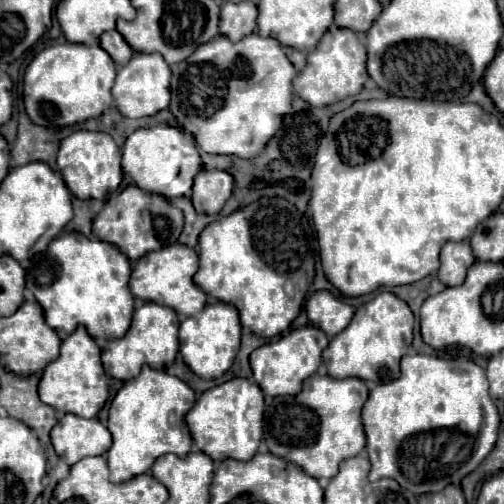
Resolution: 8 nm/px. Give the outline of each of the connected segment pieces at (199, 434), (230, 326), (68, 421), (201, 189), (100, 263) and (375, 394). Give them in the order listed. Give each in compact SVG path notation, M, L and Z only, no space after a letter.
M233 378L225 384L209 388L185 416L193 444L211 460L249 460L257 452L265 433L266 404L261 388L247 378Z
M223 302L205 306L199 314L185 318L179 328L179 342L181 342L183 360L197 376L201 376L205 380L221 378L231 368L233 358L239 352L239 338L241 338L239 314L233 306L223 304Z
M65 414L51 430L51 442L59 458L69 466L87 456L103 456L111 446L109 430L97 420Z
M203 168L193 184L193 206L201 214L219 214L233 190L233 176L223 170Z
M63 232L49 242L47 252L33 258L27 288L43 308L45 324L71 334L79 324L93 338L121 338L133 318L133 294L129 290L131 266L117 246L89 240L77 232Z
M407 354L405 358L401 358L401 378L371 390L361 412L361 422L365 428L371 462L369 480L377 482L381 478L393 478L405 490L413 494L425 494L443 490L447 484L459 484L461 478L465 478L481 464L481 460L495 446L499 412L489 396L485 370L469 358Z

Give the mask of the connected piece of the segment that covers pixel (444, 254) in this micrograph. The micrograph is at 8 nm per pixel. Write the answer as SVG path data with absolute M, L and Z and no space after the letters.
M447 242L441 248L441 268L437 276L445 286L459 286L473 262L469 242Z

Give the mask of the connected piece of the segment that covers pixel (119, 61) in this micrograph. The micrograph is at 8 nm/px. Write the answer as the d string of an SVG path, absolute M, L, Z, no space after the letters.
M109 30L101 36L101 48L115 60L117 66L125 66L125 62L129 62L133 56L131 46L125 42L125 38L121 38L117 30Z

